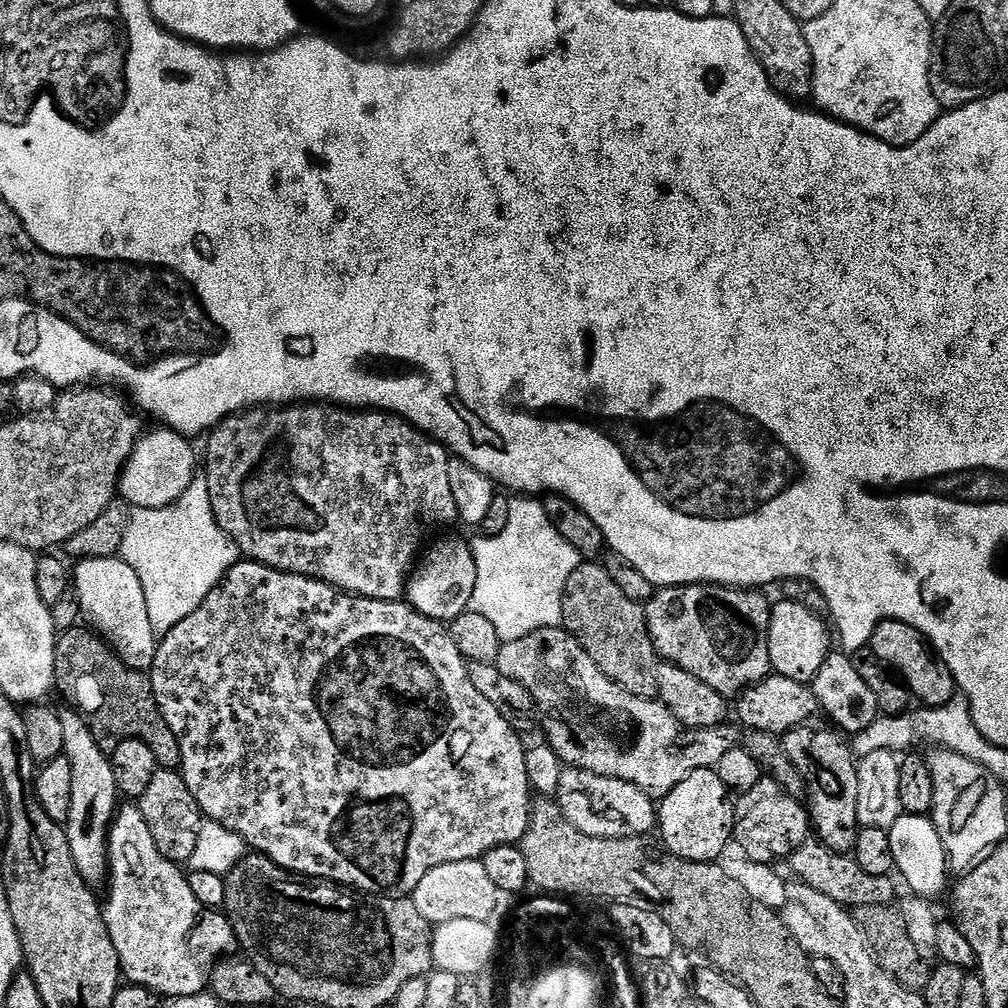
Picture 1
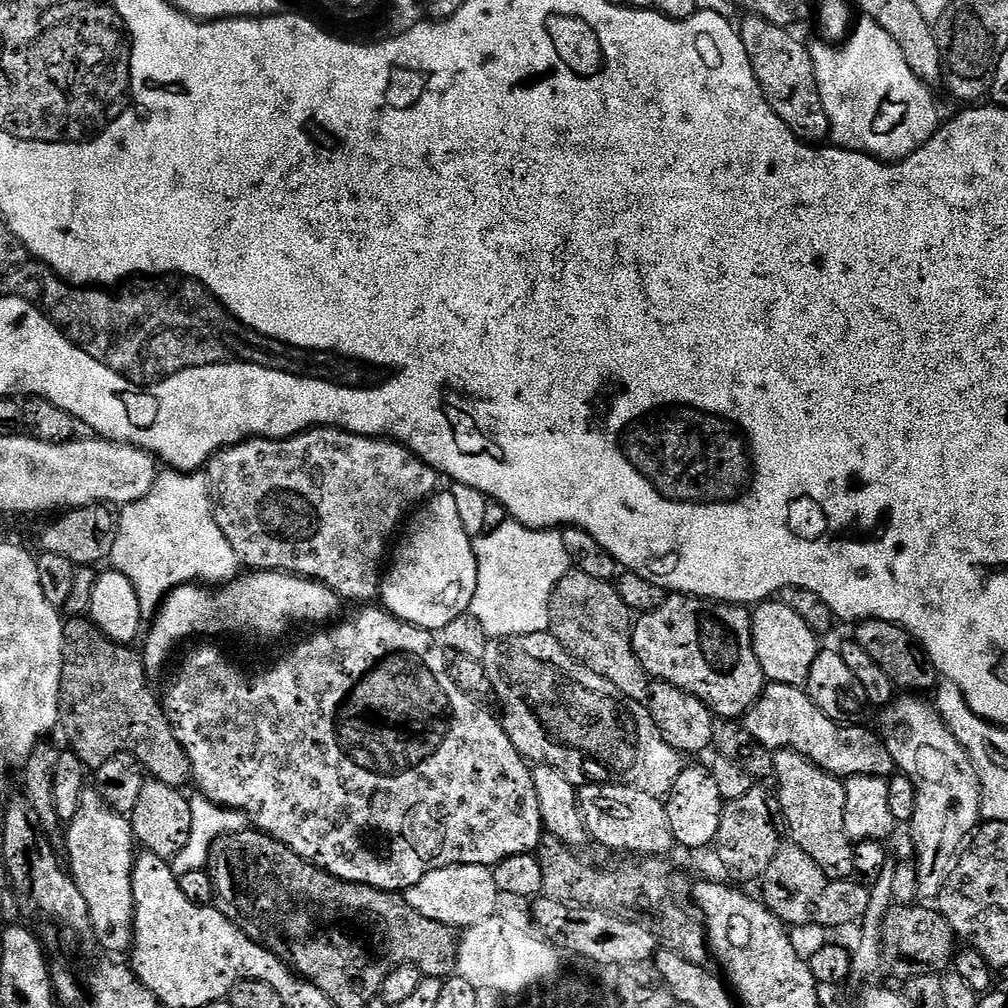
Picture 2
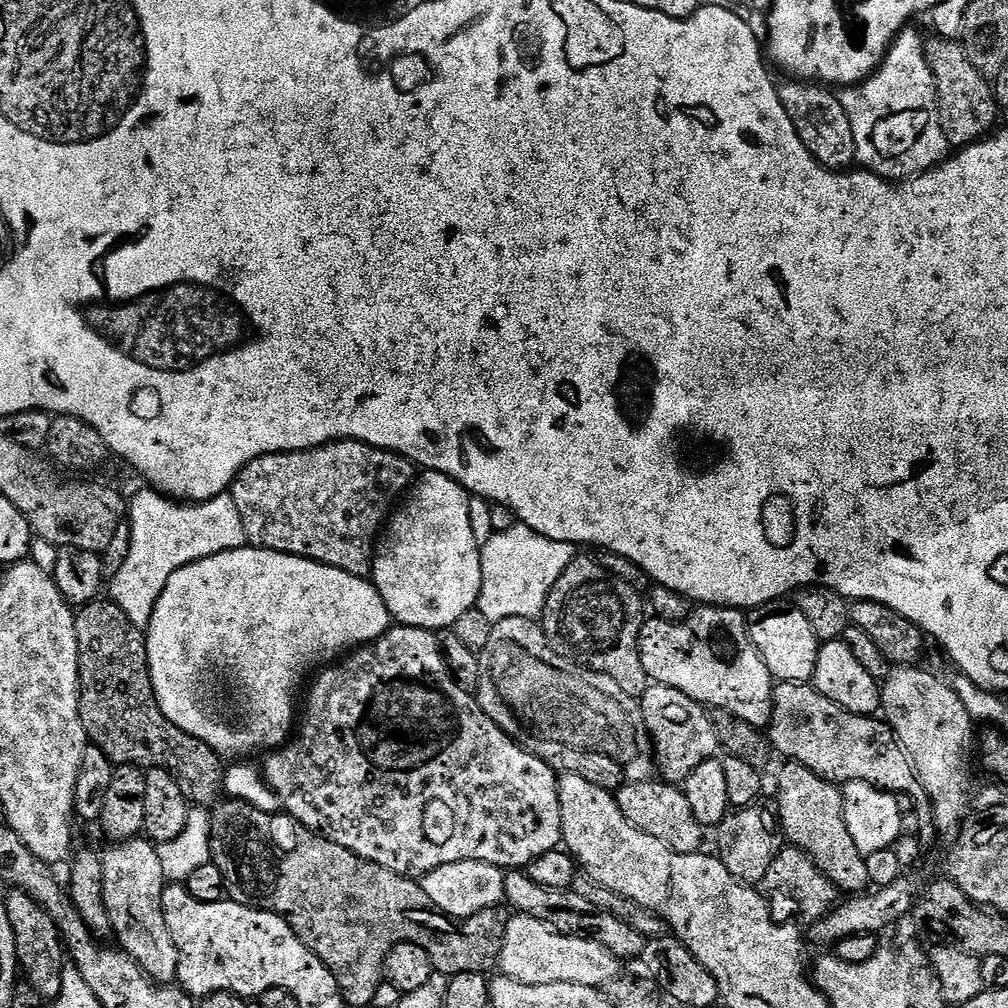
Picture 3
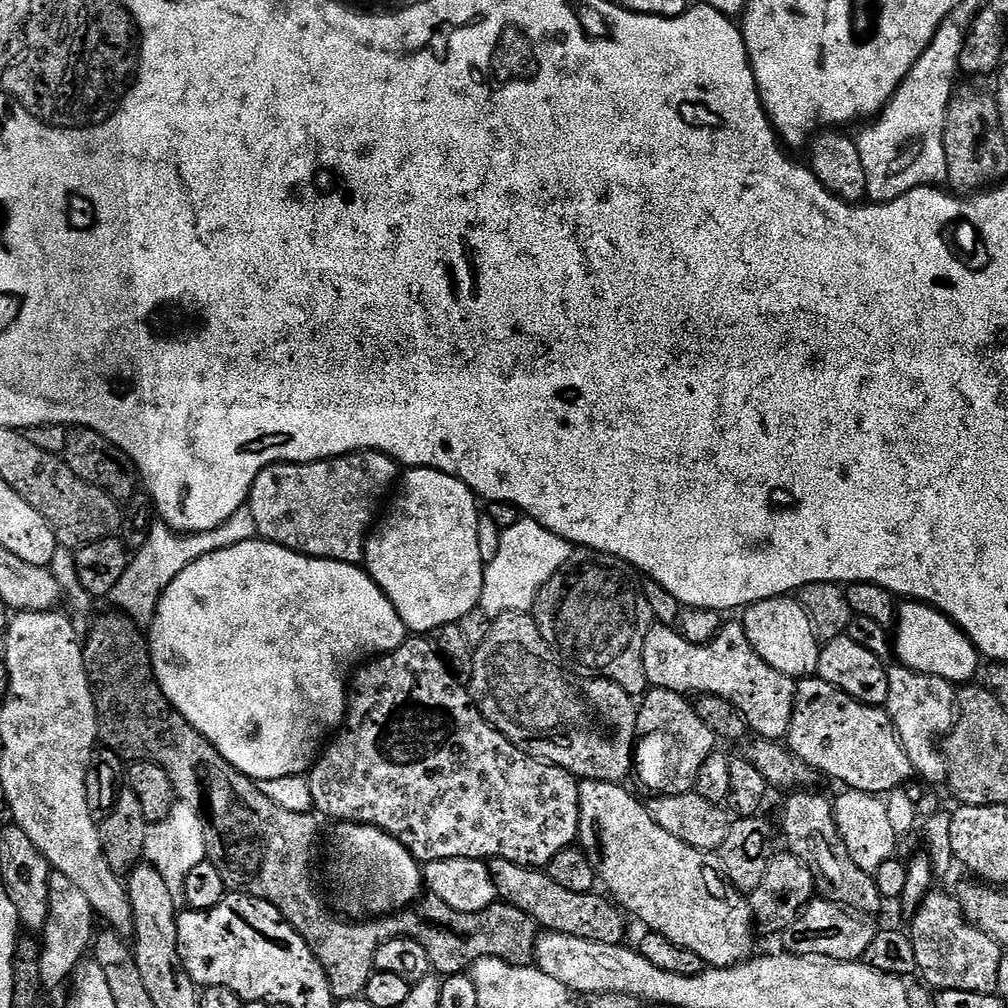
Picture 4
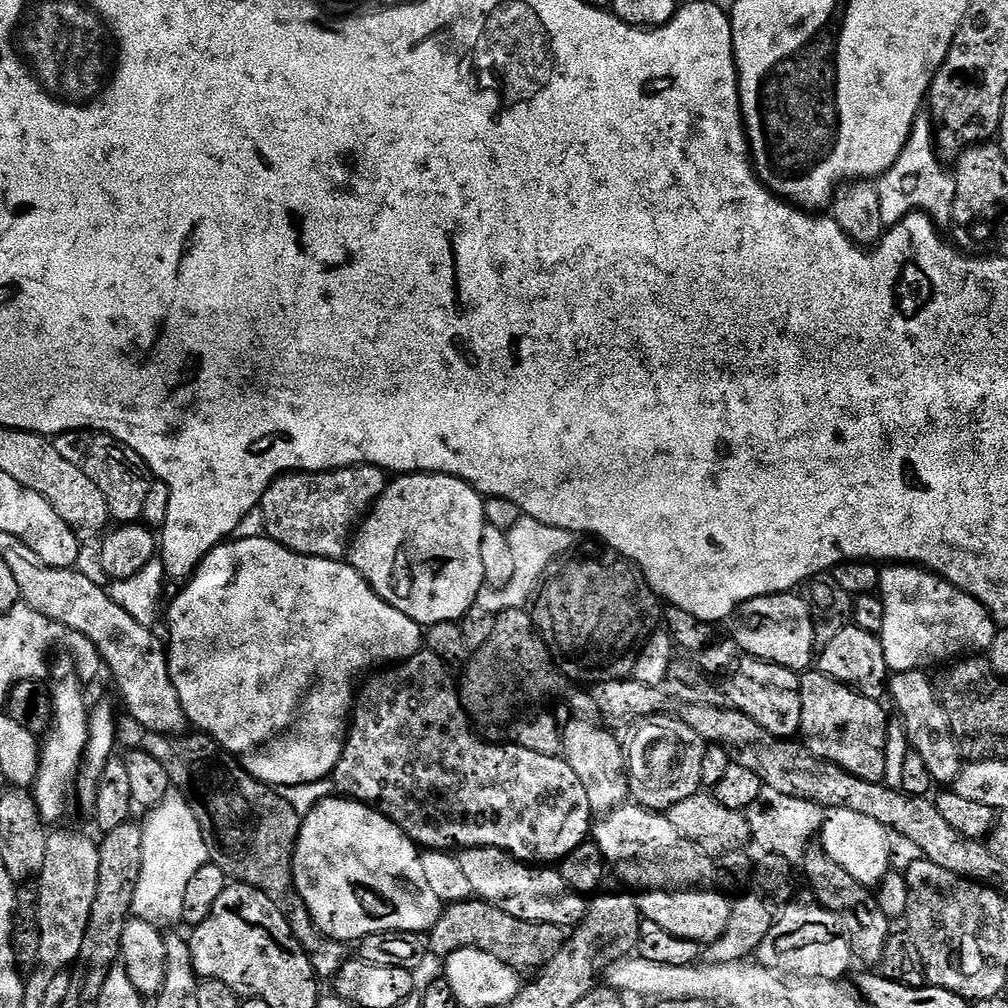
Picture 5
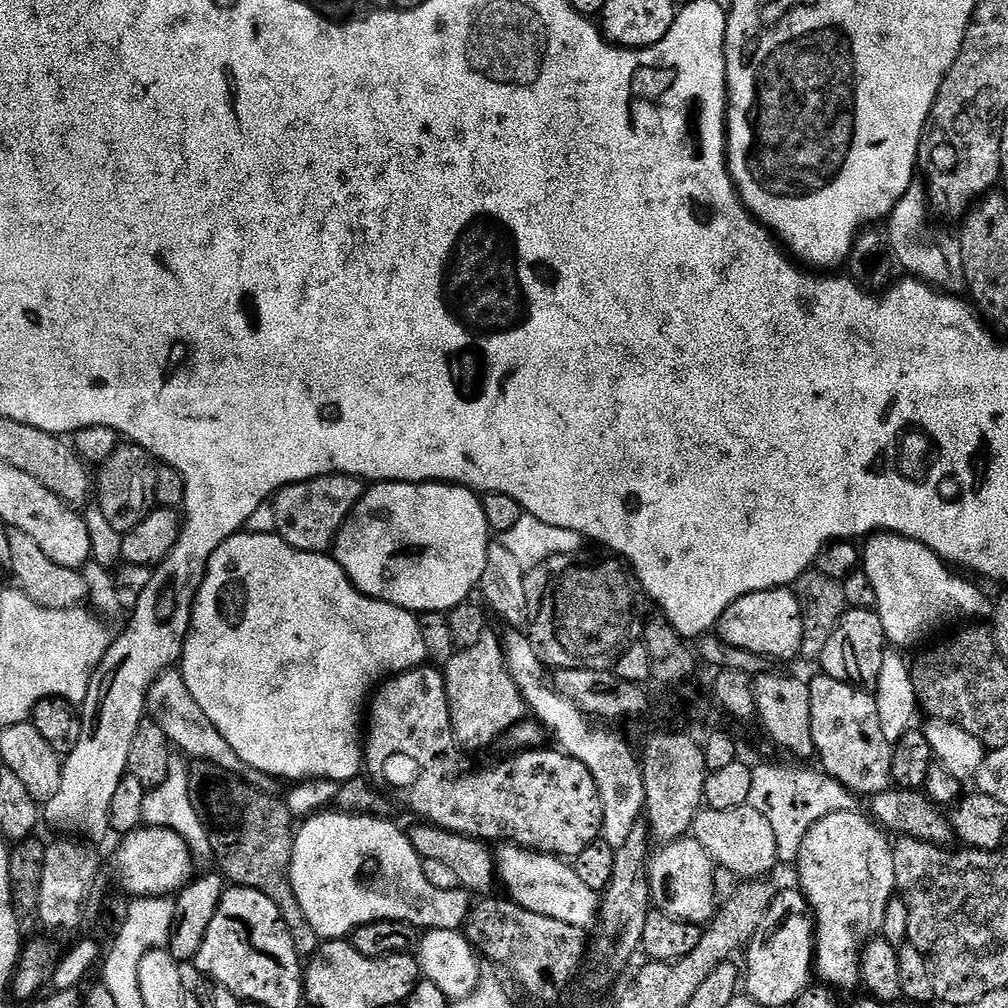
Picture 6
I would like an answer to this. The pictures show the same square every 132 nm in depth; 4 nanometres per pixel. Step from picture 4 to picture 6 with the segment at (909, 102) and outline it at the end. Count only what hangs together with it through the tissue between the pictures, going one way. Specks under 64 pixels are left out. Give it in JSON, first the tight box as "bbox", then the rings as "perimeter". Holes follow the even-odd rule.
{"bbox":[886,182,968,294],"perimeter":[[[913,182],[902,194],[894,210],[886,218],[886,239],[895,263],[905,268],[905,273],[911,274],[915,279],[931,284],[933,288],[949,294],[960,294],[968,287],[968,280],[964,276],[962,266],[962,246],[955,235],[944,236],[940,244],[932,241],[928,233],[928,216],[930,205],[928,194],[920,182]]]}

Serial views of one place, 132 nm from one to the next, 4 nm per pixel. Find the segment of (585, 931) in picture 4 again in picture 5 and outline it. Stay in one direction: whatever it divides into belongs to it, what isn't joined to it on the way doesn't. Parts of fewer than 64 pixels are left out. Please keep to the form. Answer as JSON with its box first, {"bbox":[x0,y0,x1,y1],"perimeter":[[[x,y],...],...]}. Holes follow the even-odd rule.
{"bbox":[458,848,588,930],"perimeter":[[[462,848],[458,859],[470,882],[473,897],[485,900],[490,906],[502,910],[502,914],[510,914],[510,918],[574,930],[588,916],[588,900],[566,886],[566,878],[562,878],[555,867],[529,866],[501,848]]]}

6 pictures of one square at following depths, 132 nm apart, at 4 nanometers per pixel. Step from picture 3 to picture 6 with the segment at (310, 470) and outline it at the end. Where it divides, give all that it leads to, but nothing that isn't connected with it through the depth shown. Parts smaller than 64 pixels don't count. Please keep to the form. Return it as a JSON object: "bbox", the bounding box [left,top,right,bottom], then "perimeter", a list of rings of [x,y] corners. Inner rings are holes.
{"bbox":[270,472,365,553],"perimeter":[[[337,472],[287,484],[270,501],[276,523],[275,535],[303,552],[327,553],[335,545],[336,535],[365,491],[365,481],[360,477]]]}

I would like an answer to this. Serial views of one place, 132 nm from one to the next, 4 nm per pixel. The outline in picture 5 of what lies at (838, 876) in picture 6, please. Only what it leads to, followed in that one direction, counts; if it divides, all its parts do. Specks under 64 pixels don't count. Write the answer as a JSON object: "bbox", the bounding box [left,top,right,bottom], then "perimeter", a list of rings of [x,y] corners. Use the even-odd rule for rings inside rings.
{"bbox":[818,808,893,890],"perimeter":[[[834,808],[825,815],[818,844],[838,866],[842,866],[842,870],[846,870],[846,874],[850,874],[850,878],[854,878],[854,882],[876,890],[893,867],[892,844],[888,839],[888,829],[874,822],[874,818],[866,818],[866,814],[858,814],[854,810]]]}

